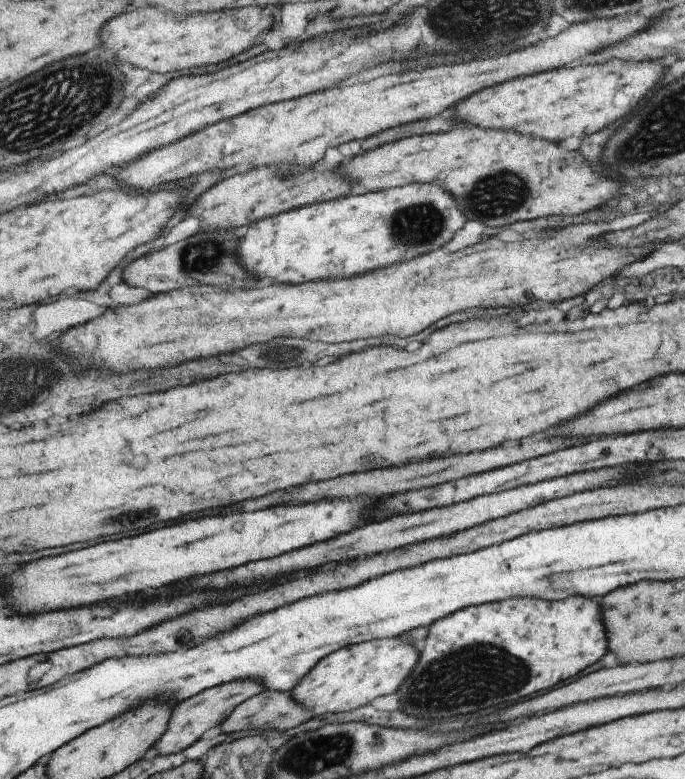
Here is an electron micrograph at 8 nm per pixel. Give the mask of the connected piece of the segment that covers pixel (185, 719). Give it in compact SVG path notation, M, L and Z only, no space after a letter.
M235 680L235 682L227 682L209 690L199 692L197 696L191 696L187 700L183 700L171 714L164 733L158 741L153 744L154 750L162 755L170 755L193 744L197 739L214 731L220 722L243 700L255 696L263 692L263 686L255 680Z

